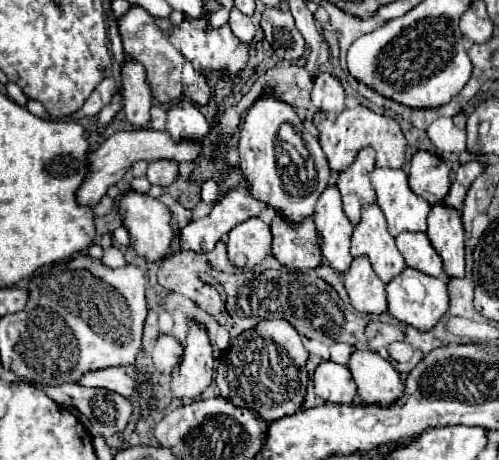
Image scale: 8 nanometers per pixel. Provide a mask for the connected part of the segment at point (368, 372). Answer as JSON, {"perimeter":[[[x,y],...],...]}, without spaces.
{"perimeter":[[[357,350],[351,356],[349,370],[357,384],[357,394],[365,404],[391,406],[403,396],[403,382],[397,370],[377,352]]]}

